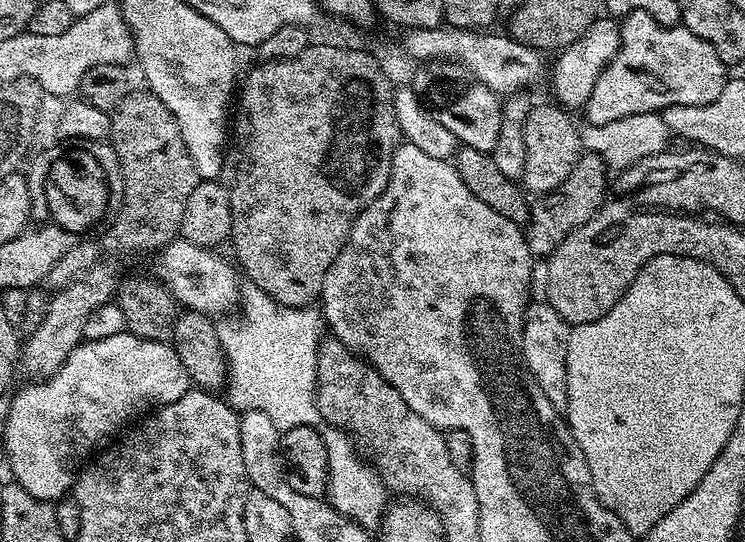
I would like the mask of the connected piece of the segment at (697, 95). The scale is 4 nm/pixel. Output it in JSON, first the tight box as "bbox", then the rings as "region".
{"bbox":[586,10,726,124],"region":[[[634,10],[630,15],[623,17],[620,24],[620,48],[616,56],[601,70],[597,81],[594,82],[593,92],[586,105],[587,123],[605,124],[614,122],[618,118],[626,118],[630,114],[654,112],[674,106],[675,104],[689,104],[702,106],[714,102],[718,94],[722,94],[726,83],[726,66],[722,58],[718,58],[718,50],[710,46],[698,34],[683,26],[669,26],[654,22],[650,14],[642,10]]]}

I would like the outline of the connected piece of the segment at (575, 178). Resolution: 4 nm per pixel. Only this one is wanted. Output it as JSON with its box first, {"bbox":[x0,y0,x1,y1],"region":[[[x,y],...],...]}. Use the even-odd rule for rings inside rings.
{"bbox":[525,152,610,258],"region":[[[593,152],[581,153],[574,170],[570,172],[562,185],[544,196],[537,197],[529,205],[525,236],[533,257],[546,258],[553,254],[569,233],[584,225],[601,208],[608,198],[606,194],[608,175],[610,174],[607,164],[600,155]]]}

